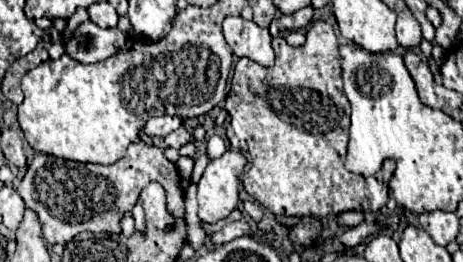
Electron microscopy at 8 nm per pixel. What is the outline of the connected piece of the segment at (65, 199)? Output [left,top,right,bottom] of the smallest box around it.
[18,139,184,245]

